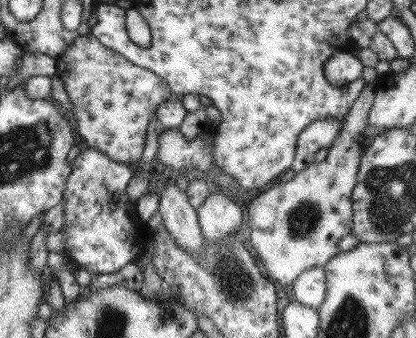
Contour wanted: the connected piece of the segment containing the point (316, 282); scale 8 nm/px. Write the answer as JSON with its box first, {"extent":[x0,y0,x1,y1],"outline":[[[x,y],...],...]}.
{"extent":[290,268,325,308],"outline":[[[323,268],[305,269],[290,285],[294,299],[300,304],[317,308],[323,303],[325,295],[325,277]]]}

